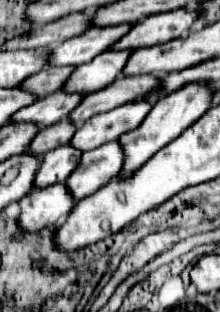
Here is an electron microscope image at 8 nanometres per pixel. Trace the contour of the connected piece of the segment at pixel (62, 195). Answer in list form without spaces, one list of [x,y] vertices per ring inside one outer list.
[[[62,183],[50,185],[46,189],[34,189],[26,197],[20,199],[18,227],[22,231],[30,231],[30,233],[36,233],[36,231],[42,231],[42,229],[48,229],[48,227],[60,227],[66,221],[66,217],[70,215],[72,207],[74,207],[74,199],[66,191],[66,185],[62,185]]]

